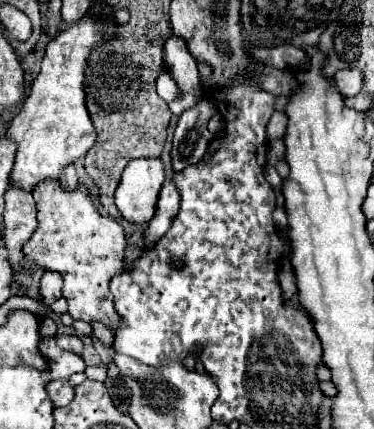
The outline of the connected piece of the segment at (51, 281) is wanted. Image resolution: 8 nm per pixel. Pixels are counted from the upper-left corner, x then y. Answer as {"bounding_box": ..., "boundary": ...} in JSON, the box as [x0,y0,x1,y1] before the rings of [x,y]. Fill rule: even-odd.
{"bounding_box":[39,271,63,305],"boundary":[[[47,271],[41,277],[39,293],[41,293],[41,299],[45,305],[53,305],[61,297],[61,289],[63,289],[63,279],[59,279],[59,275],[55,275],[55,271],[51,271],[51,273]]]}

